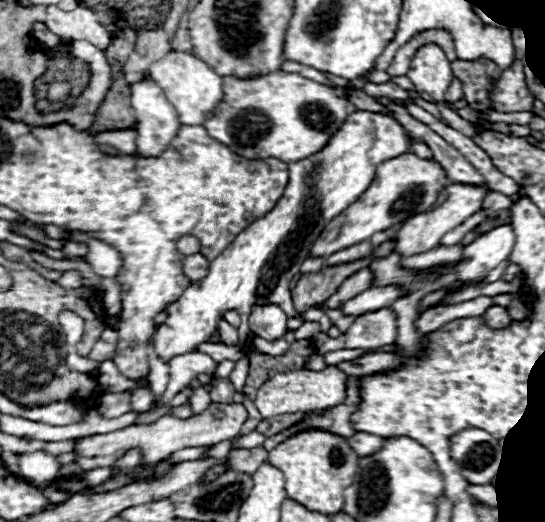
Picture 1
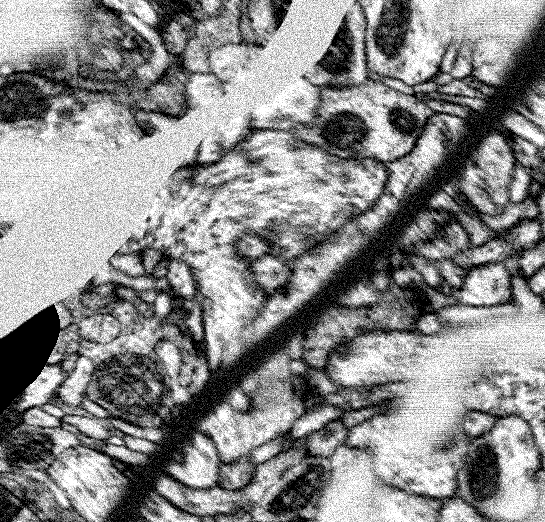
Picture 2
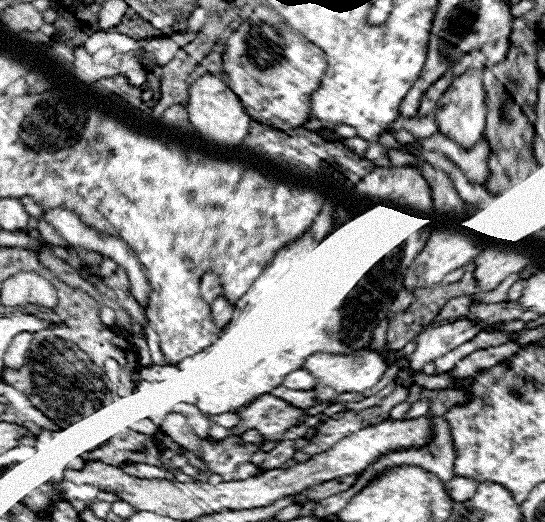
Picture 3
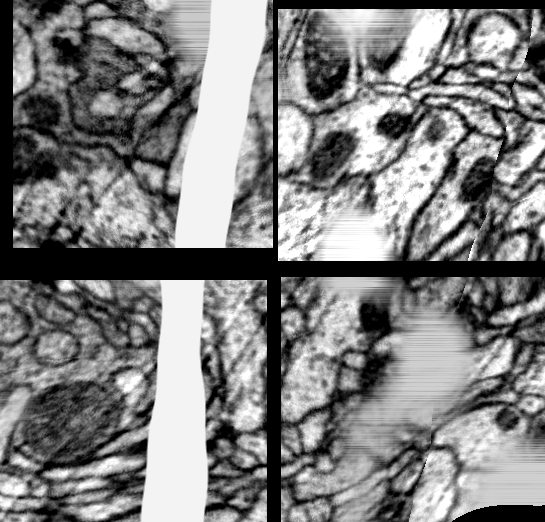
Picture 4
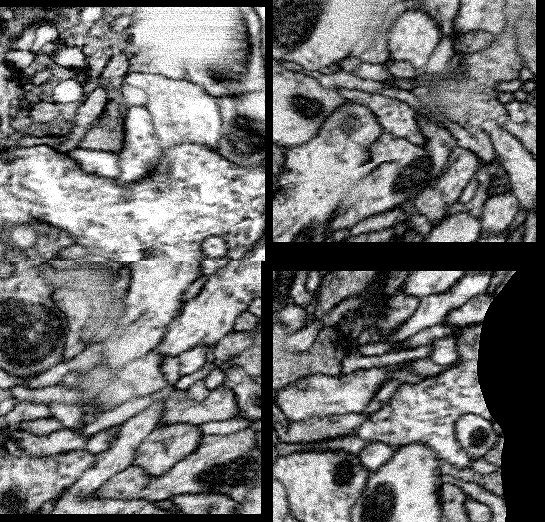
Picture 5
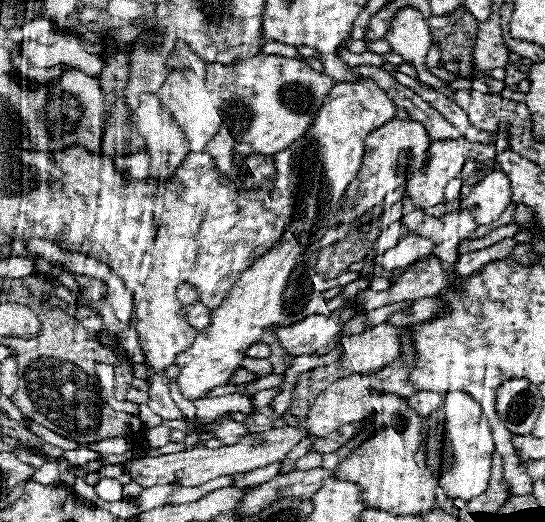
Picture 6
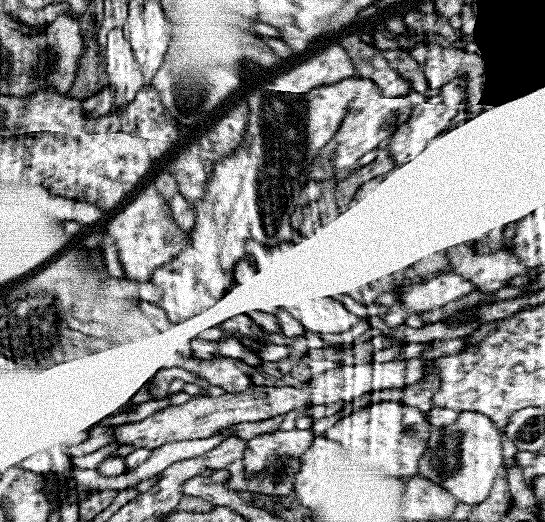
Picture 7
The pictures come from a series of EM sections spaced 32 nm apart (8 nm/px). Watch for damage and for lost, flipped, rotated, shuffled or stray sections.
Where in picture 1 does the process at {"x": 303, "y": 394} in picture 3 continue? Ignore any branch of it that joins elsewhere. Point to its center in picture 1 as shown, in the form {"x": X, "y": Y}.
{"x": 228, "y": 335}

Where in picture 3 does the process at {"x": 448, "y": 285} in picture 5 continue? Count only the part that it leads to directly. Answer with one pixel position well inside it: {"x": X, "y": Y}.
{"x": 432, "y": 342}

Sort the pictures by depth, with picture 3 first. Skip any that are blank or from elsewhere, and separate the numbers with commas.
3, 7, 6, 1, 2, 4, 5

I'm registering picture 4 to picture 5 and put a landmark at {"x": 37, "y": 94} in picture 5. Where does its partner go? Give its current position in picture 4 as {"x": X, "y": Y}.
{"x": 97, "y": 81}

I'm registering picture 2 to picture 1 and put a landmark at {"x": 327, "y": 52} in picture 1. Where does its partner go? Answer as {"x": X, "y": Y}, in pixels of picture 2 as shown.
{"x": 399, "y": 61}

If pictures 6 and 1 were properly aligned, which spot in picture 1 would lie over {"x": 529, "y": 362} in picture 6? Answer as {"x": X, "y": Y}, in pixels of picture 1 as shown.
{"x": 489, "y": 416}

